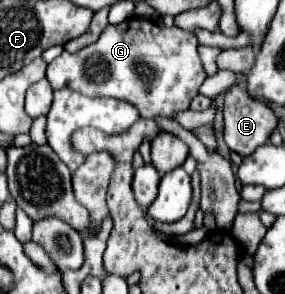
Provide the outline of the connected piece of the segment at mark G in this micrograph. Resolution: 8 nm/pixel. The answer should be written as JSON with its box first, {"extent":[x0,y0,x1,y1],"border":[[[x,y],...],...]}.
{"extent":[46,16,207,118],"border":[[[133,16],[117,26],[109,24],[105,32],[99,36],[97,42],[85,46],[85,50],[79,50],[77,54],[63,52],[59,58],[55,58],[46,70],[46,78],[53,90],[59,88],[71,88],[85,96],[107,96],[117,98],[133,104],[139,110],[141,118],[173,118],[177,112],[183,112],[189,108],[189,102],[199,94],[201,82],[207,78],[203,64],[197,54],[197,36],[193,32],[181,30],[177,26],[165,28],[157,26],[153,20]]]}

